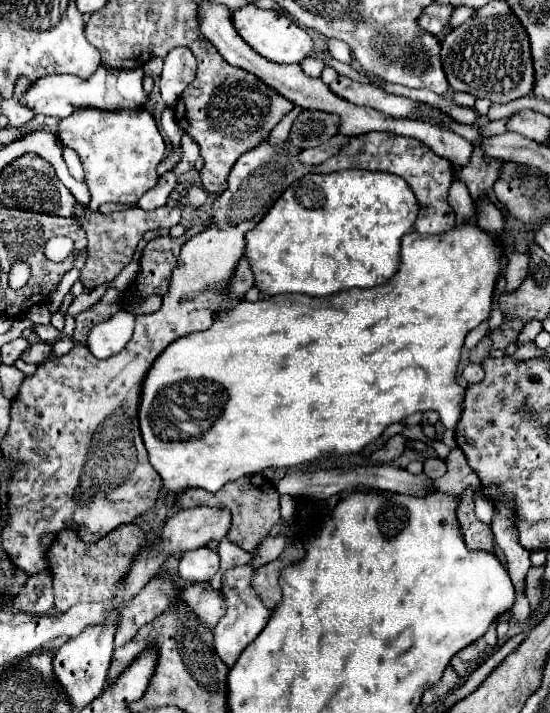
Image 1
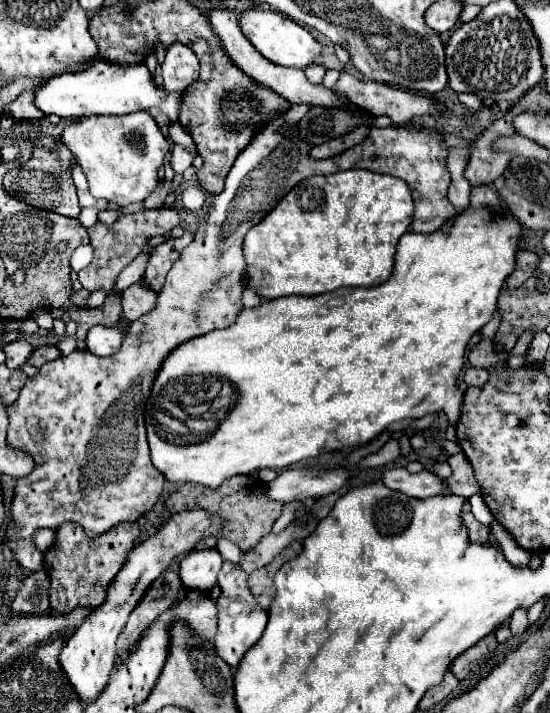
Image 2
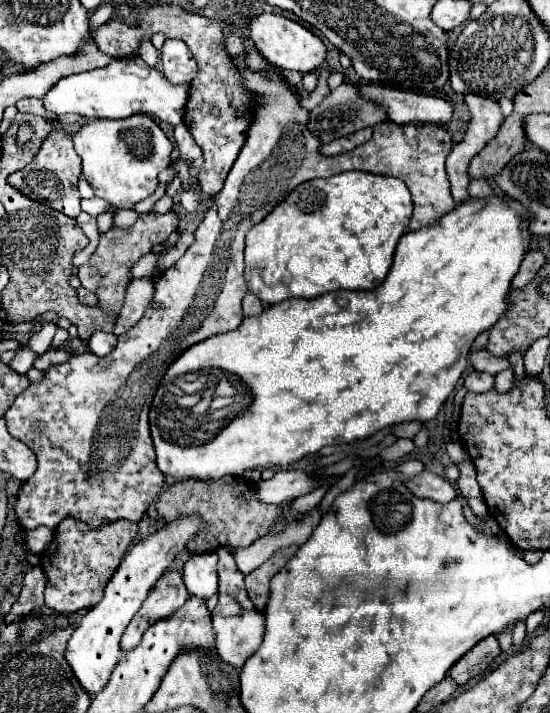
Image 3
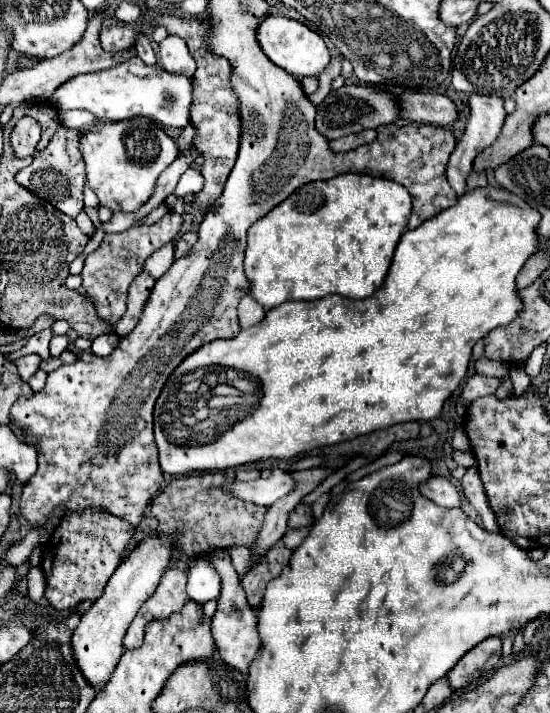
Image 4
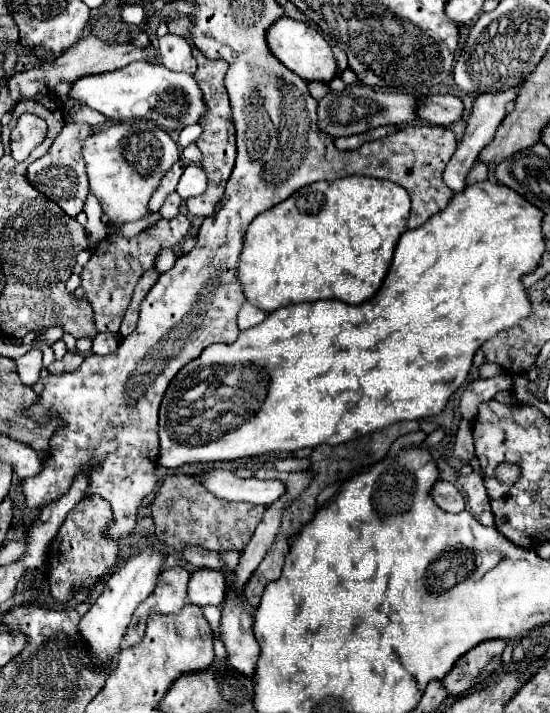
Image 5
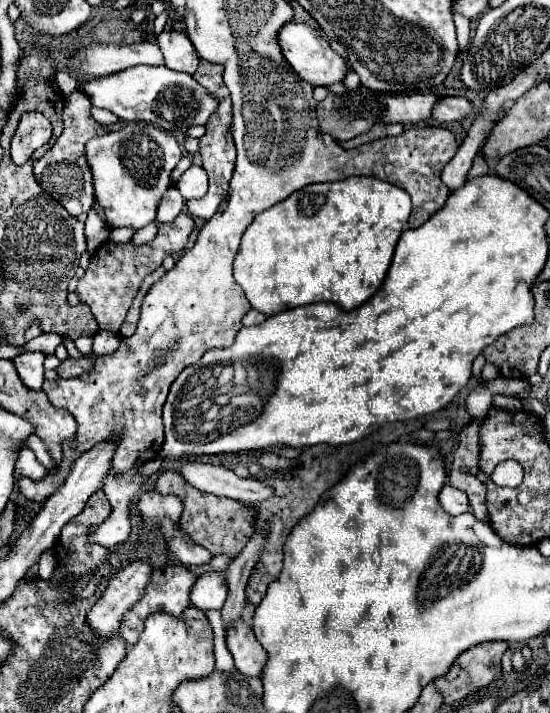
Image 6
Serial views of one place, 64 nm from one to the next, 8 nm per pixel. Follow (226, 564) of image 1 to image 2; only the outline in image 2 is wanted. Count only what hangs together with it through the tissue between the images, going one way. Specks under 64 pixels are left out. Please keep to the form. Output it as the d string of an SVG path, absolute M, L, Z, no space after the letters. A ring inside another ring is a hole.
M220 538L220 540L218 540L216 550L220 552L220 556L222 556L222 560L224 560L224 562L238 564L238 562L240 562L240 558L242 558L242 550L240 550L240 548L236 548L236 544L232 544L232 542L230 542L230 540L226 540L226 538Z

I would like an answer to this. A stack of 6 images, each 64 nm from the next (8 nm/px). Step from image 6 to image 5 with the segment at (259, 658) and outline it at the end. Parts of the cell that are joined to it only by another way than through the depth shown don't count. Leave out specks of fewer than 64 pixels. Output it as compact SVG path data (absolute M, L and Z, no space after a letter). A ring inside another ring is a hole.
M226 594L226 600L222 604L222 620L220 620L220 640L224 642L224 648L228 652L228 664L232 668L236 668L238 672L242 672L244 676L252 676L254 674L254 668L256 668L256 660L260 656L260 646L254 638L254 632L252 632L252 624L254 624L254 618L248 614L248 610L244 608L242 600L228 600L228 594Z

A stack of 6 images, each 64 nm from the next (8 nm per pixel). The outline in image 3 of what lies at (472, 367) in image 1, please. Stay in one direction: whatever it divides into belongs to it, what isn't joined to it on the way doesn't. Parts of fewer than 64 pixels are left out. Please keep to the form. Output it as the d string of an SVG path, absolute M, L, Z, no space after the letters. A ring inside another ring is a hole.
M470 372L464 380L464 386L468 388L468 392L486 392L494 386L494 376L486 374L486 372Z

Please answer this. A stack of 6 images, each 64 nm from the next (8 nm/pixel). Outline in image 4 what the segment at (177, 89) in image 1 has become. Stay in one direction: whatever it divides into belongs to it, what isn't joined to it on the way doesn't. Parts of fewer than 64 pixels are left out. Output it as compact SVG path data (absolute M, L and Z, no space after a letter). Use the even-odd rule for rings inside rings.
M168 36L160 42L160 62L166 72L184 74L188 78L196 72L196 62L188 52L188 46L178 36Z

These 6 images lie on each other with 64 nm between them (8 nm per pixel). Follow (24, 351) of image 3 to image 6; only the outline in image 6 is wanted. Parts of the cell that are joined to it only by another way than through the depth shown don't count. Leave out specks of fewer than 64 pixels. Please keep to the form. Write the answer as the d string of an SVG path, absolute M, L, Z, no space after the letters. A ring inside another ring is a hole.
M24 352L12 360L20 374L20 380L32 388L40 390L44 382L44 354L42 352Z

